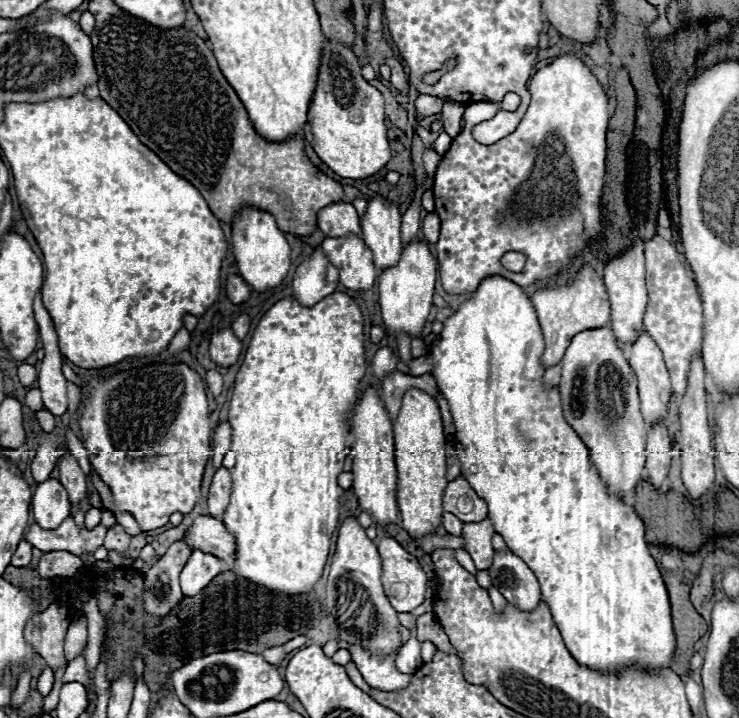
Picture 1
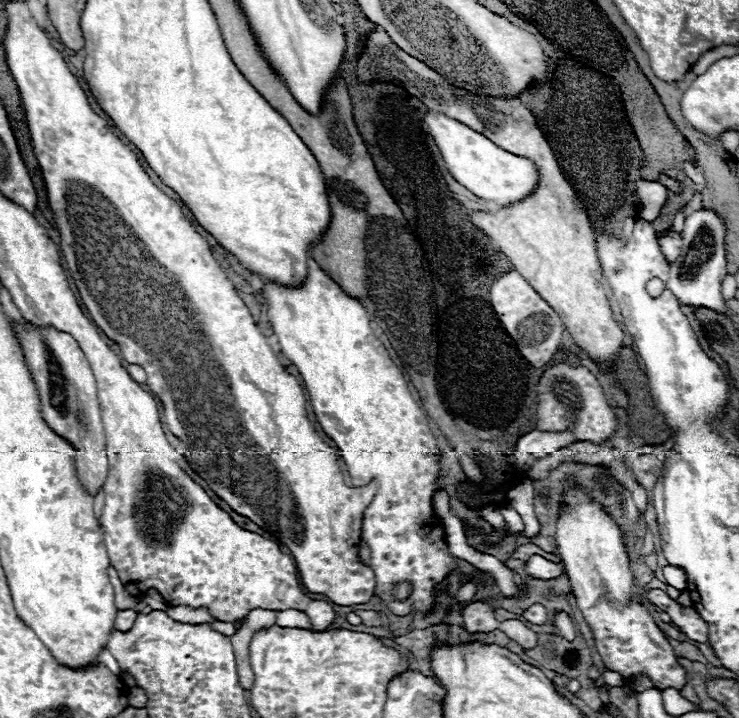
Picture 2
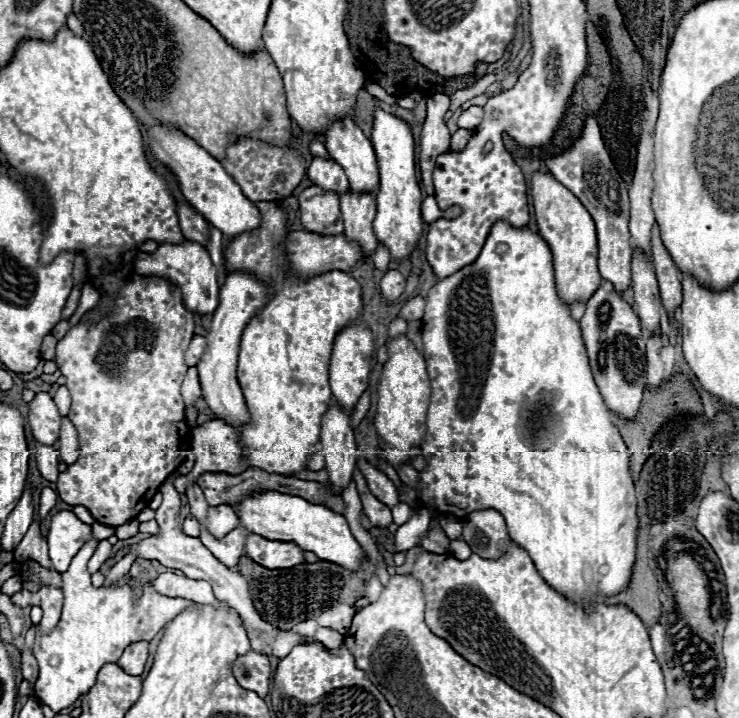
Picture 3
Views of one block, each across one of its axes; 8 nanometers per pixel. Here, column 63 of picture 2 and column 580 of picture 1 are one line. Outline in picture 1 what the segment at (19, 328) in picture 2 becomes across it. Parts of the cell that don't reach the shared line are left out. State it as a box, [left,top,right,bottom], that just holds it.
[560,328,646,496]

